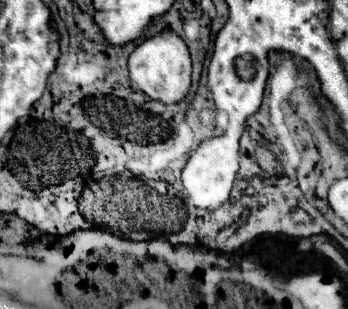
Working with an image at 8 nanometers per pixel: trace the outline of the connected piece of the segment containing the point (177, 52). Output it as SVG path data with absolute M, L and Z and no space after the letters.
M161 30L159 34L137 44L129 56L129 74L131 80L153 100L175 104L185 98L191 86L191 58L187 44L173 30Z

